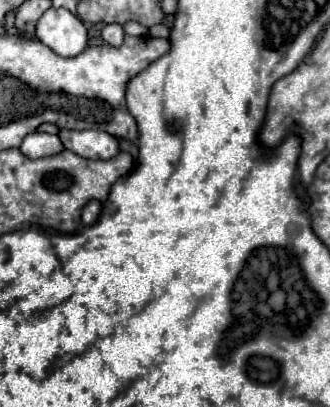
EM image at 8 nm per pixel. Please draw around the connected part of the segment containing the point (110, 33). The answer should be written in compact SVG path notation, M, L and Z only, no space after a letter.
M107 24L107 26L101 30L101 36L103 36L103 40L105 40L107 44L111 44L111 46L121 46L125 32L123 32L123 28L121 28L119 24Z

